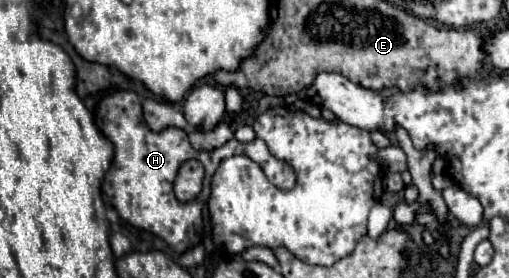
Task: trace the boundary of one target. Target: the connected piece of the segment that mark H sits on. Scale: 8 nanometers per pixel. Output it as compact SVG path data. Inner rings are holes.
M117 90L103 94L100 105L94 113L94 121L98 129L114 143L114 159L112 159L112 167L104 177L102 191L108 195L108 199L112 201L112 205L116 207L116 211L124 221L128 221L138 229L144 229L162 237L176 253L184 253L200 241L198 231L202 227L204 205L210 197L210 179L222 159L232 155L244 155L252 159L262 167L268 179L280 189L290 189L296 183L296 175L292 167L274 159L262 139L254 139L250 143L238 143L236 139L232 139L224 147L214 151L194 151L188 141L188 135L182 129L168 127L160 133L154 133L144 123L140 99L132 91ZM188 159L198 159L204 165L206 169L204 191L194 201L180 203L174 195L174 179L180 165Z

